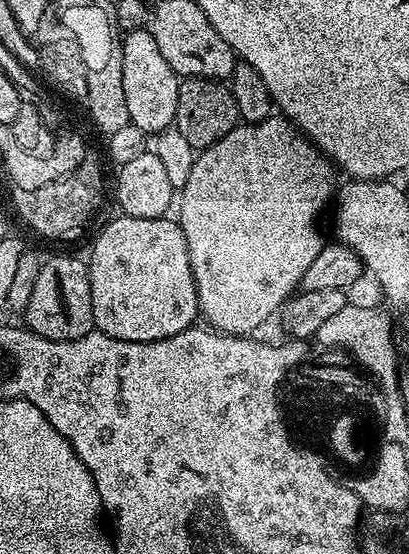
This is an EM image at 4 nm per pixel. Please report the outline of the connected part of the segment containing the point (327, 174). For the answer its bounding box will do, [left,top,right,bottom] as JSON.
[177,115,337,334]

